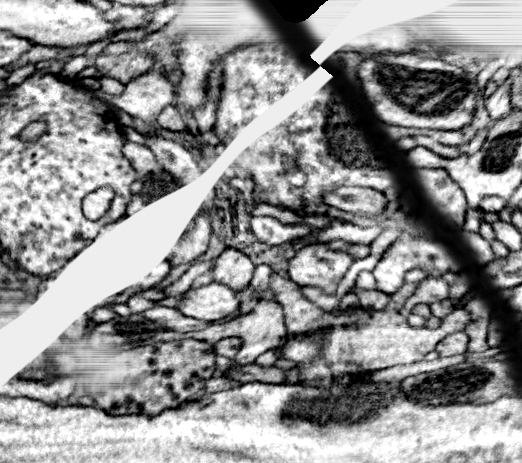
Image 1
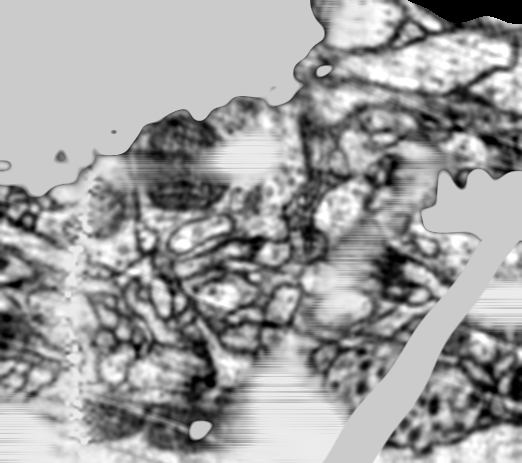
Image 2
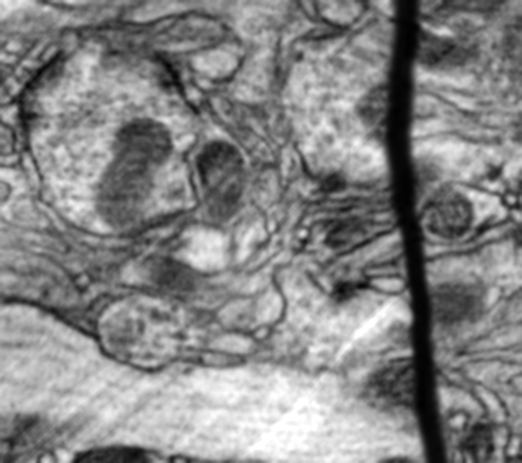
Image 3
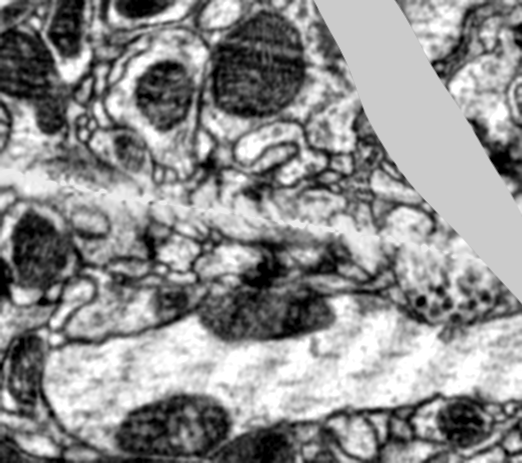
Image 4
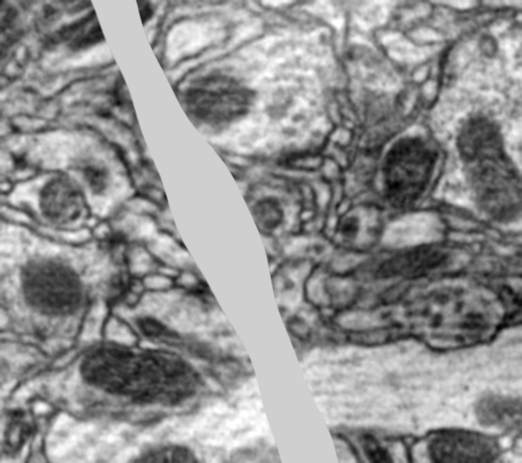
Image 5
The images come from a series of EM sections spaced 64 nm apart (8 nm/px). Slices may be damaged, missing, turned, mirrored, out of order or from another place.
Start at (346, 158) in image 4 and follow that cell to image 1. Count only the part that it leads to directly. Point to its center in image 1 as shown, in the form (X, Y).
(271, 231)

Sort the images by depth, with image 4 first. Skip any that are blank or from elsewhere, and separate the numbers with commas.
4, 2, 1, 3, 5

